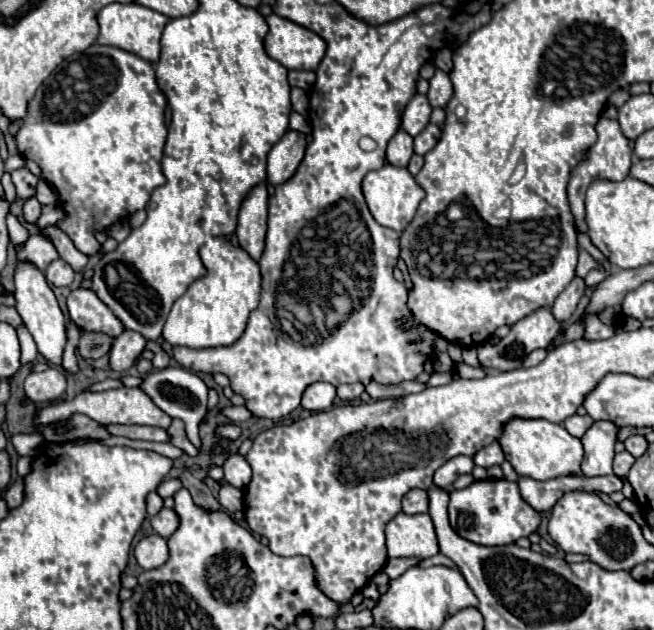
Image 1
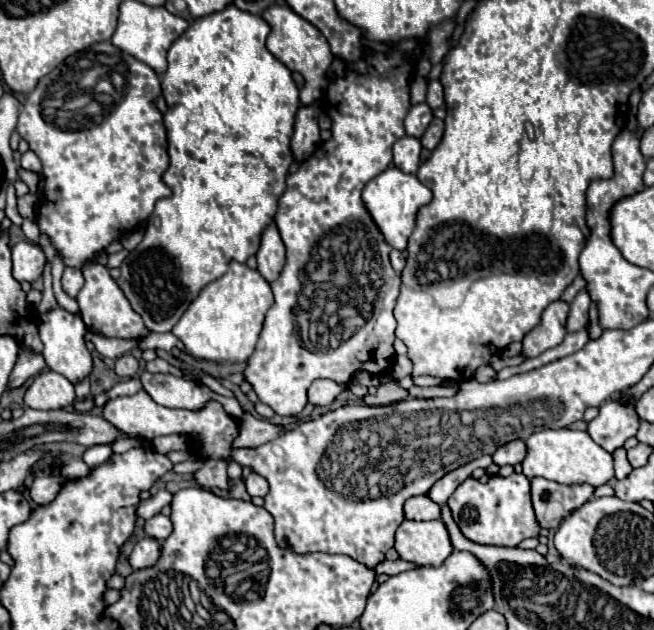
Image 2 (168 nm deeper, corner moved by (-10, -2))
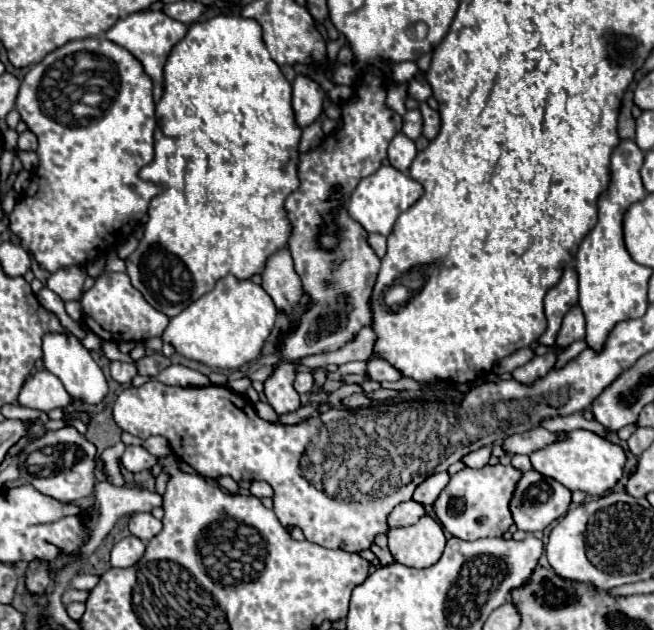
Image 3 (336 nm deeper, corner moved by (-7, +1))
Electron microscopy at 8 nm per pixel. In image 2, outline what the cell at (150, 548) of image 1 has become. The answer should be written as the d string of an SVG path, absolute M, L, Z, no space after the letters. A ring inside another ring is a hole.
M146 536L146 538L142 538L142 540L136 542L132 554L128 556L128 564L134 570L148 568L148 566L154 566L156 564L158 556L160 556L160 542Z

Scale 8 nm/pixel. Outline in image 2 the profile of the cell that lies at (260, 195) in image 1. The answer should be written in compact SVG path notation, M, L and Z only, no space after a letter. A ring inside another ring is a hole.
M270 224L264 230L256 258L258 258L258 272L268 282L274 282L280 276L286 262L286 246L282 244L282 238L278 236L278 228L274 228L274 224Z

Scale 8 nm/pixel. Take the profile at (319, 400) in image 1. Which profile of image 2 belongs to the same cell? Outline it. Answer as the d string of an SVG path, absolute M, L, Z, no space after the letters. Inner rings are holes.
M314 380L308 388L308 402L316 406L328 406L342 390L344 386L338 386L334 380Z

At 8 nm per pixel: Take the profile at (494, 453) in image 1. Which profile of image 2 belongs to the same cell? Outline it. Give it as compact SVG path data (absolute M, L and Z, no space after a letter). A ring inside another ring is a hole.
M512 440L510 444L504 444L502 448L498 448L494 452L494 462L498 466L506 466L506 464L520 464L526 458L526 442L524 440Z

